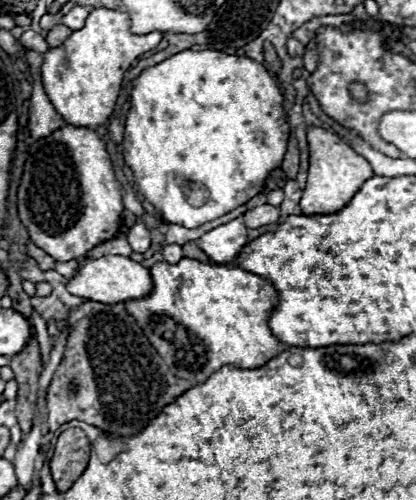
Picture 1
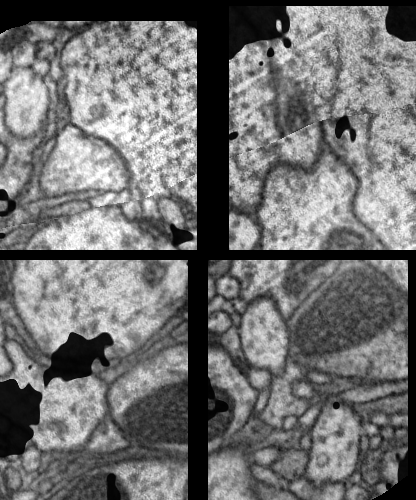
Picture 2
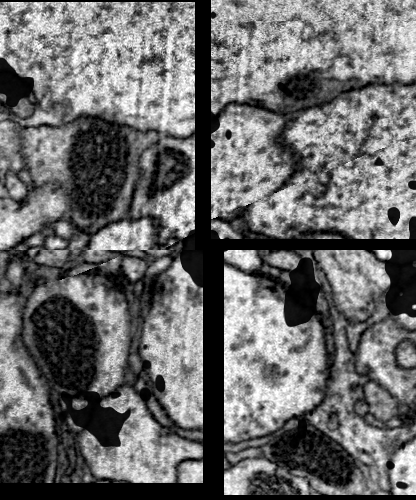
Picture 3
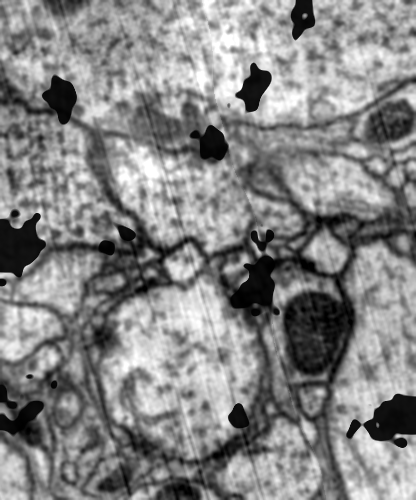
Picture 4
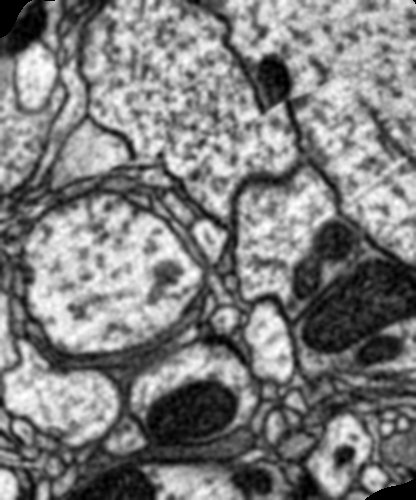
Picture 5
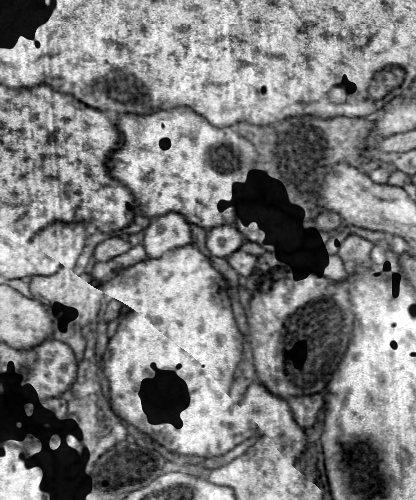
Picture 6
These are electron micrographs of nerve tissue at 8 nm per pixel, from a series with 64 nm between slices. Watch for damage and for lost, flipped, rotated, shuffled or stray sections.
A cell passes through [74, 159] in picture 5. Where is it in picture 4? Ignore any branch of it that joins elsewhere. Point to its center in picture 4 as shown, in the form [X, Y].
[60, 282]

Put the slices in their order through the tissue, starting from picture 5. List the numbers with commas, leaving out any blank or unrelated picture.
5, 1, 2, 3, 6, 4

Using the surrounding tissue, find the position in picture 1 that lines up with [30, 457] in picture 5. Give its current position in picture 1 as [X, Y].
[43, 18]

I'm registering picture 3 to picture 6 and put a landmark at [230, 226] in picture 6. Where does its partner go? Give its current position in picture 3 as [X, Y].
[170, 236]

